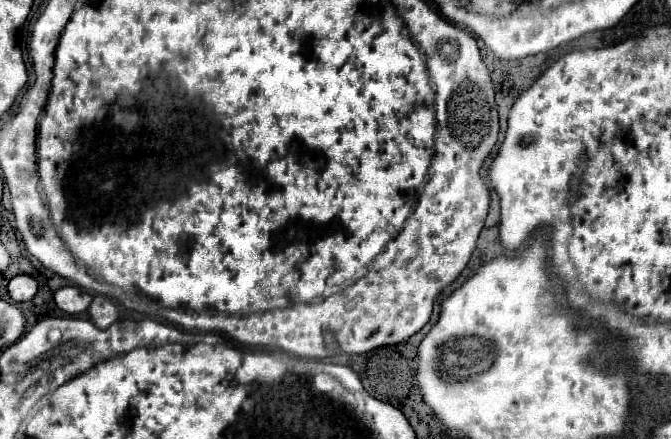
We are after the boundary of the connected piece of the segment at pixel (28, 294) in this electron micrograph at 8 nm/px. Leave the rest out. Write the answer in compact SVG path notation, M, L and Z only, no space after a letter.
M19 274L15 278L9 280L9 296L15 300L15 302L27 302L35 296L37 292L37 282L33 276L27 276L27 274Z

